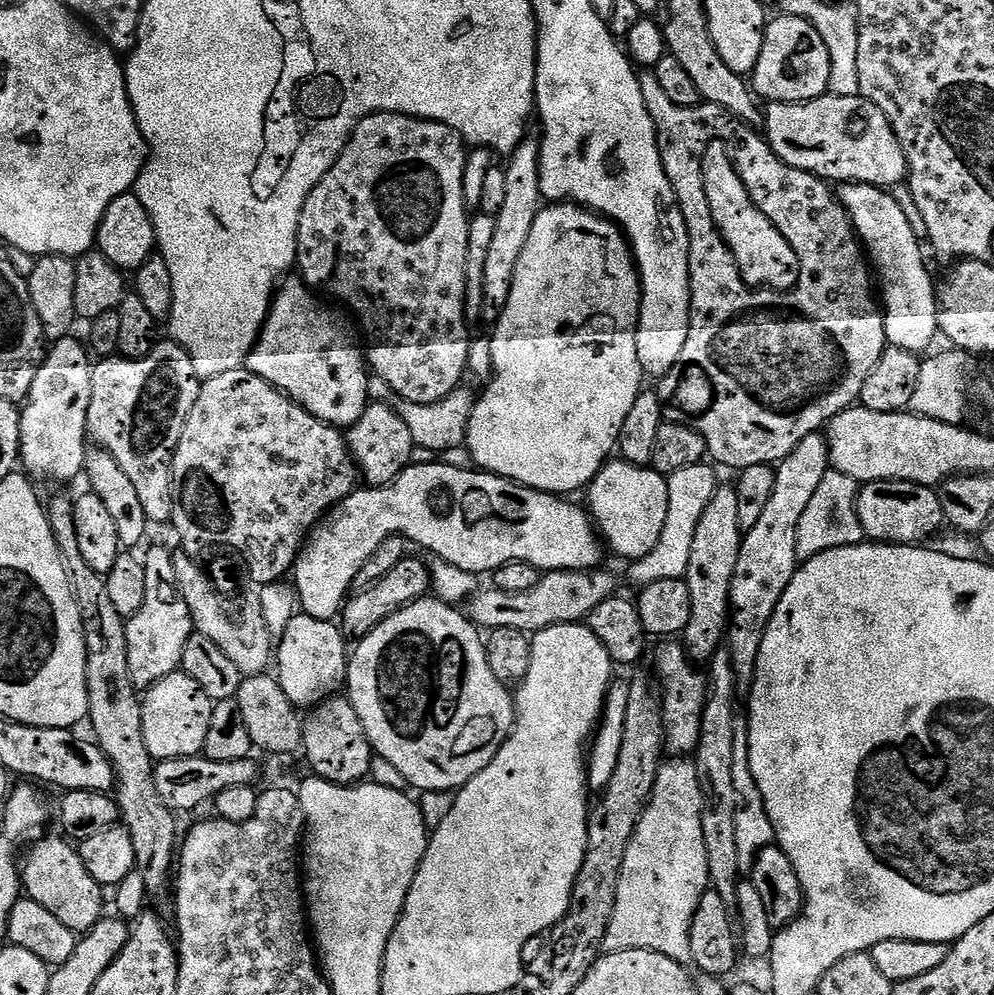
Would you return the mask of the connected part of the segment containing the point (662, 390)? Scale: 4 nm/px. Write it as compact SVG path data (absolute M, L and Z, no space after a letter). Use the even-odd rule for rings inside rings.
M641 71L639 77L642 98L656 127L662 166L686 222L690 258L690 330L678 362L663 373L664 381L658 385L664 419L670 424L690 426L702 434L708 456L717 465L725 464L735 470L763 464L779 465L802 438L820 432L839 412L845 412L859 401L870 370L878 366L878 358L882 358L885 348L889 347L884 313L874 295L874 276L865 249L837 193L828 189L831 188L829 181L782 162L763 135L758 136L751 127L745 127L722 106L707 102L695 108L674 106L662 90L655 71ZM741 133L742 140L734 152L739 177L754 204L774 222L782 236L792 242L792 249L798 254L800 277L790 292L752 288L745 283L732 251L721 238L707 201L701 160L705 146L714 139L732 142Z

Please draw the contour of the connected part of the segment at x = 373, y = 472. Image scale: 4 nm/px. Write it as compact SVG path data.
M369 403L362 418L358 418L358 422L347 429L346 439L363 483L373 488L383 488L385 484L394 482L394 478L398 478L398 474L402 474L402 470L413 463L414 445L410 429L386 403Z

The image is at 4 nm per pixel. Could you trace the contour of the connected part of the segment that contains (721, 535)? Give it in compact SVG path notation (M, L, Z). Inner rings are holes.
M717 487L714 498L710 498L706 510L702 510L702 519L698 522L698 530L694 532L694 547L690 550L690 562L686 579L690 586L690 626L682 634L682 643L688 651L689 658L694 662L711 661L712 655L725 643L730 631L730 601L732 599L732 579L734 568L738 566L738 554L742 533L738 522L739 494L735 487Z

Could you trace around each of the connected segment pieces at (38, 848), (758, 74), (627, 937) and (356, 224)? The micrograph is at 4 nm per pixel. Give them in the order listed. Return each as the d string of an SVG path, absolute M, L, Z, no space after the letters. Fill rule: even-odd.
M45 835L43 840L36 841L27 849L22 860L22 888L27 899L38 902L38 906L46 906L46 910L50 910L50 914L54 914L58 922L70 926L70 930L74 933L86 934L105 915L105 889L94 878L94 874L86 870L86 862L82 862L77 845L69 842L63 835L60 836Z
M777 15L777 20L769 19L764 30L762 54L758 54L758 66L750 80L754 85L757 97L777 104L801 104L807 100L816 100L829 91L828 83L832 80L832 64L834 57L828 52L826 42L822 42L822 34L797 16Z
M672 758L661 763L660 773L652 791L652 801L648 803L648 808L638 822L636 833L630 838L630 846L622 862L616 905L604 939L605 953L650 950L654 954L666 954L666 958L674 958L674 962L685 966L692 964L690 926L694 922L694 910L698 910L698 902L710 888L706 846L702 838L704 798L700 772L691 759Z
M374 112L370 116L365 116L363 120L356 122L356 127L352 129L352 137L346 142L346 146L340 152L338 162L334 162L334 166L330 166L330 170L322 178L322 182L318 182L318 186L314 186L314 190L310 190L310 198L306 198L306 202L302 206L302 214L298 222L298 234L296 235L296 262L295 267L300 268L299 275L305 284L313 290L321 290L325 288L332 296L337 296L340 300L345 300L354 311L360 315L359 327L362 329L362 340L366 345L366 363L378 378L382 378L382 382L386 382L386 386L390 386L390 390L394 390L403 400L410 402L422 402L423 404L438 404L442 398L446 398L456 388L461 387L464 371L468 368L468 355L472 352L472 344L468 341L468 331L470 325L464 319L464 299L466 298L466 250L468 249L468 221L470 219L470 209L464 202L462 194L462 186L464 185L464 161L466 159L466 145L460 139L454 129L445 124L439 124L437 120L419 120L417 116L403 116L400 112Z

